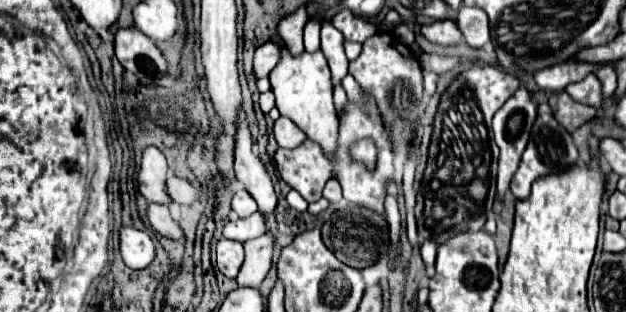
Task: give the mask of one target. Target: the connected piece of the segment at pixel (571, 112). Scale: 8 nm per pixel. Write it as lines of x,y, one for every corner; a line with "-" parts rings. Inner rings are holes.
555,92
549,98
549,106
553,110
553,116
559,124
563,124
563,128
567,132
575,132
581,124
585,124
587,120
593,120
597,114
597,108
593,106
585,106
579,104
575,100
571,100
569,96
565,96
565,92

